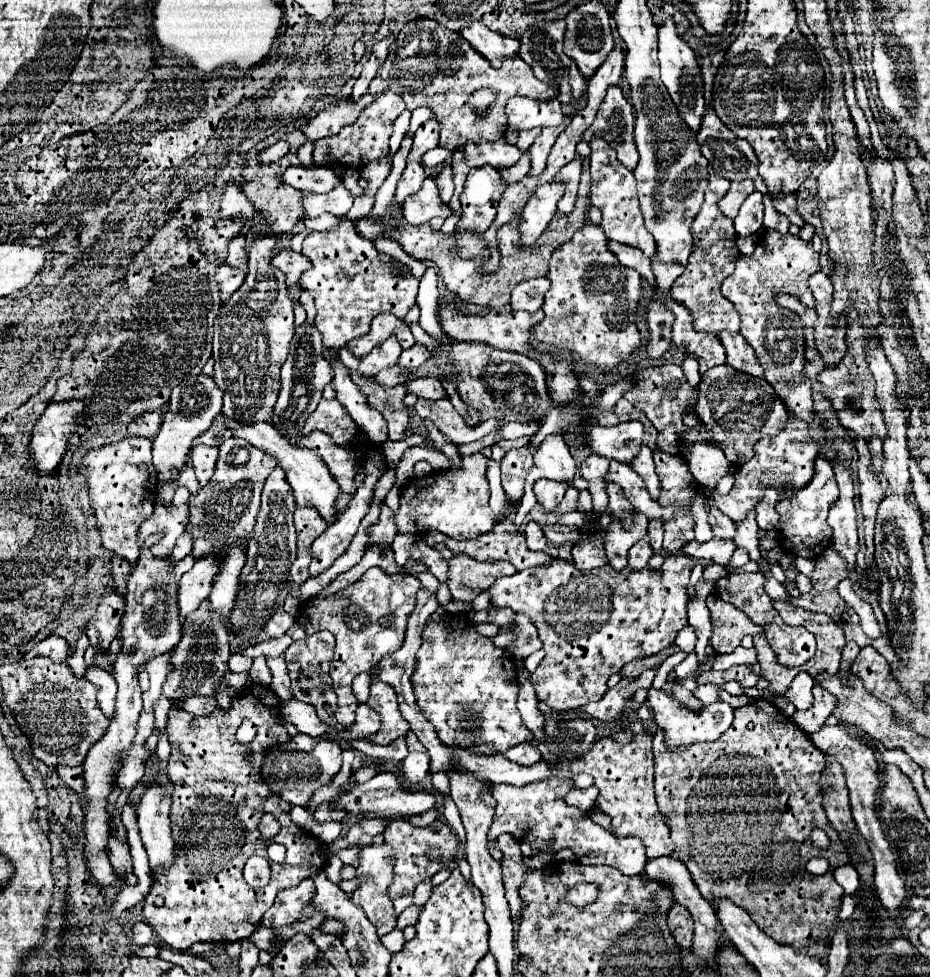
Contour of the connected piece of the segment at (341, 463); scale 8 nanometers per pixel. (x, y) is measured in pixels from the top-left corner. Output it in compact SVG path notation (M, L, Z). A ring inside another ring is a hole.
M313 431L305 439L301 439L299 447L309 447L315 453L319 453L319 457L325 461L325 465L329 467L331 475L335 477L343 493L353 495L357 491L355 489L355 475L357 475L355 461L357 459L351 451L347 451L345 447L339 447L337 443L333 443L329 435L323 435L319 431Z

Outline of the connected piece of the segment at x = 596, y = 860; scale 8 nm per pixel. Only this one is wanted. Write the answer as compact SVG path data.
M557 775L533 781L523 787L493 785L491 793L497 799L497 809L493 825L489 829L489 841L497 839L497 835L501 833L511 833L519 841L524 839L533 850L545 849L547 841L553 841L551 849L571 849L577 861L583 865L609 865L629 877L645 875L645 865L649 861L645 855L645 843L637 837L615 837L601 825L593 823L587 813L565 805L563 797L571 789L571 779Z

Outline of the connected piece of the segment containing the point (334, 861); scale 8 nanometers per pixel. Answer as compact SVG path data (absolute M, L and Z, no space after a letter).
M331 855L331 857L329 857L329 863L327 863L325 869L323 869L323 873L327 875L329 881L339 883L339 881L341 881L341 867L343 867L341 859L339 859L337 855Z

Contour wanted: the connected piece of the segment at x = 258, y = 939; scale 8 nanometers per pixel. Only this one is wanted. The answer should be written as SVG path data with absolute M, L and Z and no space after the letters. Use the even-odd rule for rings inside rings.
M259 927L259 931L255 931L255 935L251 935L251 939L247 939L247 941L251 941L253 945L257 943L257 947L259 947L259 949L267 949L267 947L273 947L273 943L269 943L271 939L275 939L273 929Z

